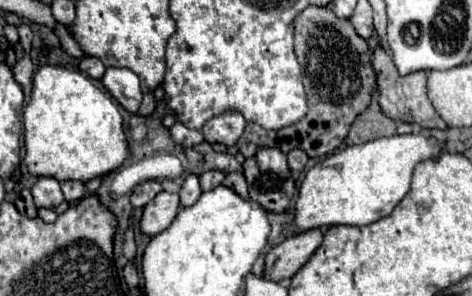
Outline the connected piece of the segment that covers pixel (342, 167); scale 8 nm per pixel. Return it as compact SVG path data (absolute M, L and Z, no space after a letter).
M411 133L411 135L381 137L375 141L367 141L365 145L351 145L339 153L325 157L321 163L317 163L313 169L307 171L299 187L299 197L295 203L295 233L333 225L369 225L373 221L379 221L381 217L387 217L395 209L395 205L407 195L415 165L419 161L439 157L441 147L443 143L439 143L437 139Z

